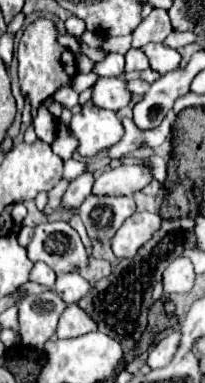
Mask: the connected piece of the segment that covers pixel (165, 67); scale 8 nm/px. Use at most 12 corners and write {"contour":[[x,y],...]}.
{"contour":[[149,42],[141,48],[151,68],[165,74],[179,66],[179,52]]}

